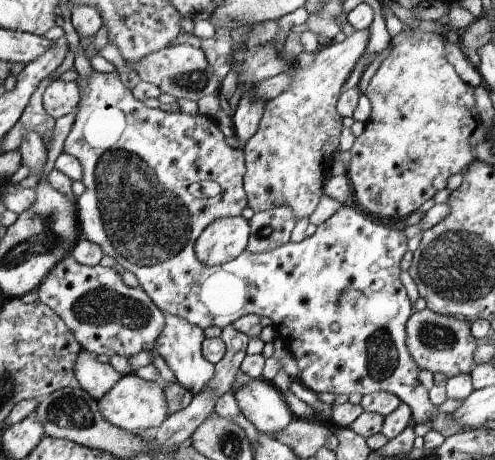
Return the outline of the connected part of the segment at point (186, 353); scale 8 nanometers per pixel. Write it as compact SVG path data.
M166 315L165 330L154 346L154 352L163 357L167 366L175 375L176 381L195 396L206 387L215 375L215 366L202 353L202 342L204 340L204 331L198 326L193 326L193 324L189 324L187 320L178 316Z

